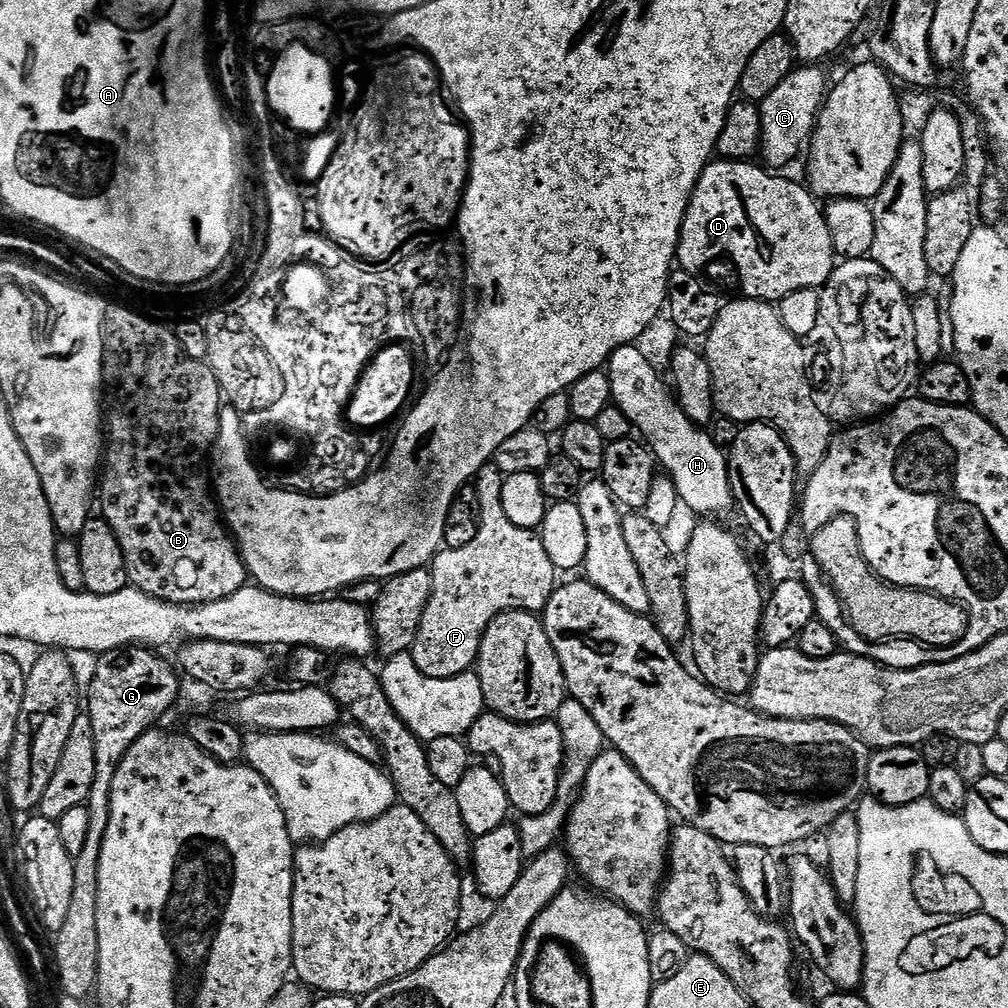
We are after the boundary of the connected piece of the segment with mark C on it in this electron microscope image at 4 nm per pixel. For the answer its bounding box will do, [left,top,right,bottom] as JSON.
[759,66,830,170]

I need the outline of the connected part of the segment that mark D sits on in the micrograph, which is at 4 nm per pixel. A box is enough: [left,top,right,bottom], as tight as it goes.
[676,158,838,302]

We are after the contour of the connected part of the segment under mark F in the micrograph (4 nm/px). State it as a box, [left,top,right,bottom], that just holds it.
[410,503,558,678]

